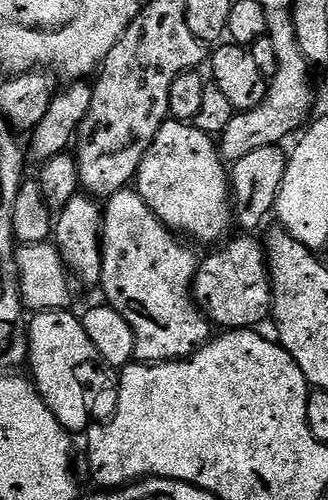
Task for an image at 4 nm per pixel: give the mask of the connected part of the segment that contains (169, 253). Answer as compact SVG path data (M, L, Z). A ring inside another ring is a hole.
M132 187L122 188L120 192L114 192L108 197L107 203L103 208L105 225L101 228L101 257L103 258L103 266L101 267L100 291L105 291L104 298L107 304L113 307L127 320L127 324L134 331L134 337L137 340L136 359L147 364L164 364L166 360L188 360L193 353L198 352L211 339L211 323L206 316L201 313L201 308L193 300L193 279L197 274L199 265L199 256L196 256L190 245L184 239L179 238L178 233L170 230L165 223L151 210L151 206L147 206L147 202L143 202L143 198Z

